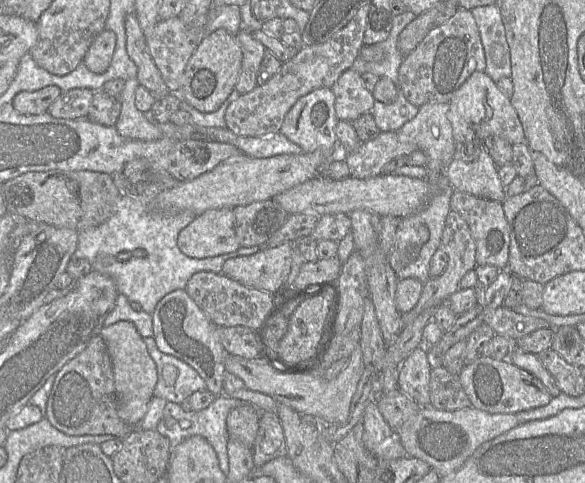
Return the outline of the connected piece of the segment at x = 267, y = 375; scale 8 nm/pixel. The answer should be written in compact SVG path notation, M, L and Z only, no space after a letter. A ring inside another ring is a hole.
M359 345L352 351L348 366L332 380L326 380L322 375L315 373L278 372L259 357L248 360L227 354L225 358L225 370L239 377L246 388L264 393L277 403L285 404L303 416L313 416L313 418L328 425L340 425L347 421L351 401L357 390L363 369L362 350Z

